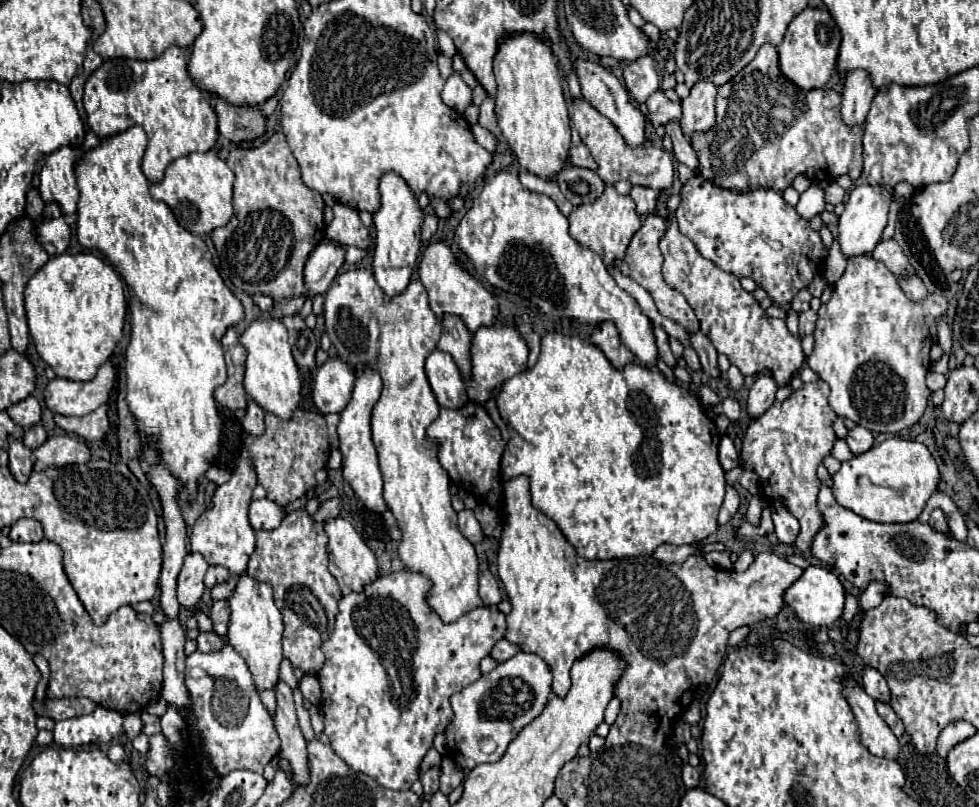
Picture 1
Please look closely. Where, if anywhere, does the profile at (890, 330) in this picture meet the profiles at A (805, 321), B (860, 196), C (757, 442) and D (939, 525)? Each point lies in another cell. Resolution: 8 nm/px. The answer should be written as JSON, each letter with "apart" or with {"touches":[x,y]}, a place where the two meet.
{"A":{"touches":[815,322]},"B":{"touches":[855,256]},"C":{"touches":[828,396]},"D":"apart"}

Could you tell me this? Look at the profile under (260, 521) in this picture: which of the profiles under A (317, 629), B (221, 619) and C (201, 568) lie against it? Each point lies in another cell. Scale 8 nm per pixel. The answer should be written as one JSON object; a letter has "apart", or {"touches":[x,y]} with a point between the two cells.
{"A":{"touches":[280,521]},"B":"apart","C":"apart"}

